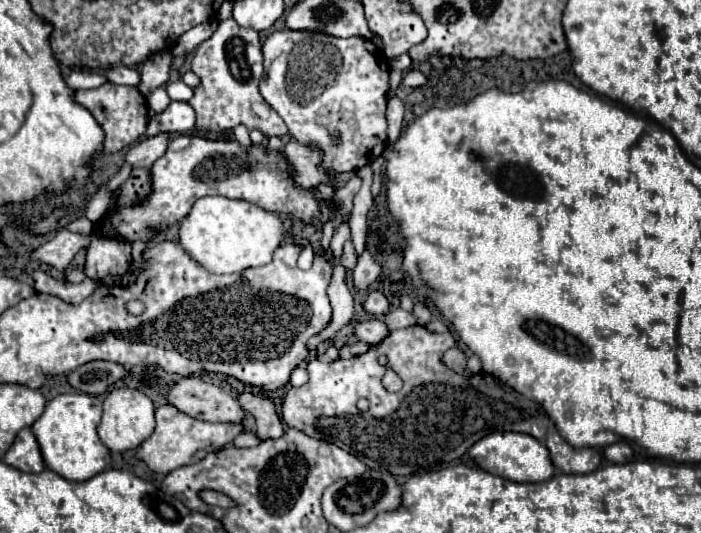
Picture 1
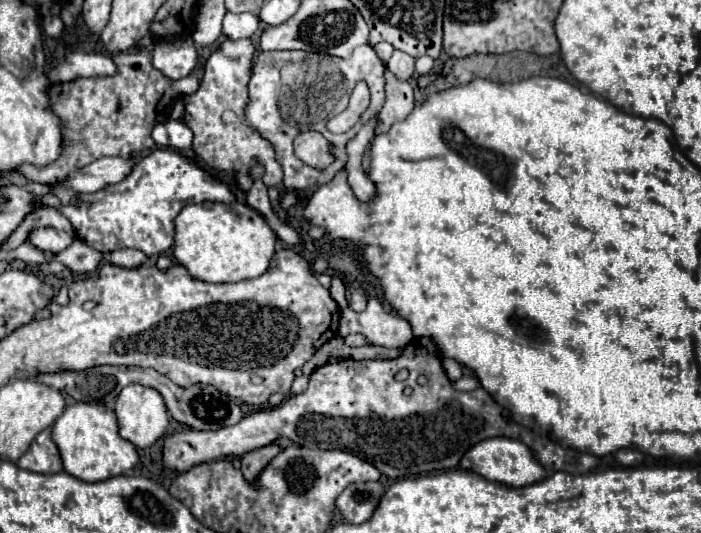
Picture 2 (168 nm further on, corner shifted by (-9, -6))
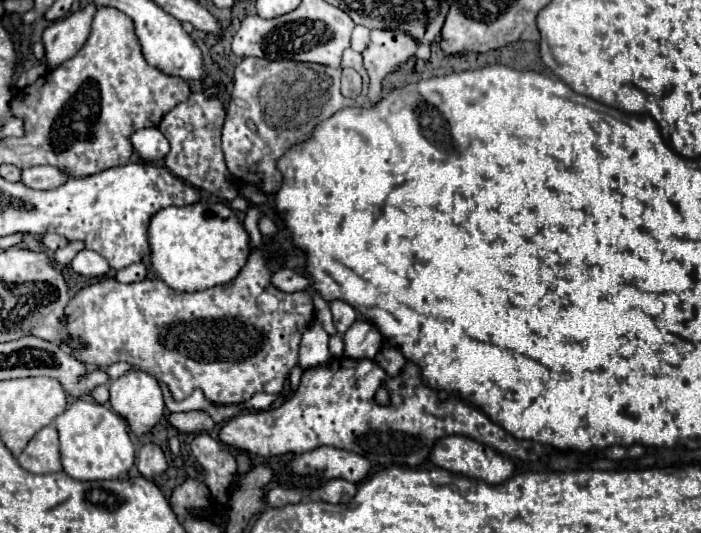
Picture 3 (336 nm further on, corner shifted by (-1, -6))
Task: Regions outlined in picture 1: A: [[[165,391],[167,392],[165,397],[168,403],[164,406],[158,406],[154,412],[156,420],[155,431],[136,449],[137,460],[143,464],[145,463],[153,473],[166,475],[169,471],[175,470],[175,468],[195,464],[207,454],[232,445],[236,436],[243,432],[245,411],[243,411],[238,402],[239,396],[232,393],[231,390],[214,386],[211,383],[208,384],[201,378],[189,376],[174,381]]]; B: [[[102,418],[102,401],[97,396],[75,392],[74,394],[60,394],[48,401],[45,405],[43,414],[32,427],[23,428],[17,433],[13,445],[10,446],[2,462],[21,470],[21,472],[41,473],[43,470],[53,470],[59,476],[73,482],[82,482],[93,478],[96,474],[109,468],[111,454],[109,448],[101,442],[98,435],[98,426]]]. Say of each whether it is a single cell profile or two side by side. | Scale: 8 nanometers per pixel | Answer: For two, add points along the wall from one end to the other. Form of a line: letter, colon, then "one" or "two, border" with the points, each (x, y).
A: two, border (167, 403), (171, 403), (179, 411), (192, 417), (197, 417), (202, 421), (242, 423)
B: two, border (32, 427), (32, 433), (38, 443), (46, 468)

